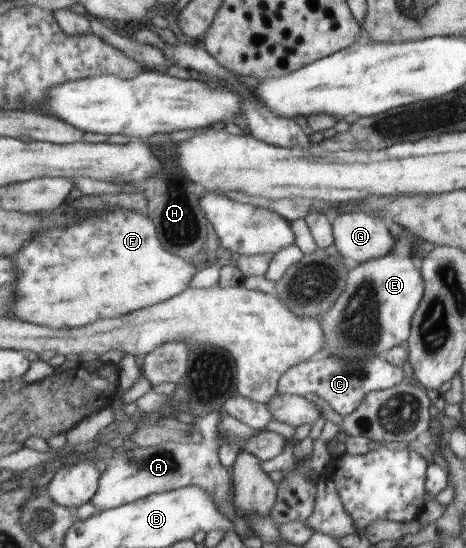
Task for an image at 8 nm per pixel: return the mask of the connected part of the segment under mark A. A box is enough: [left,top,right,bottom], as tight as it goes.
[91,412,235,521]

